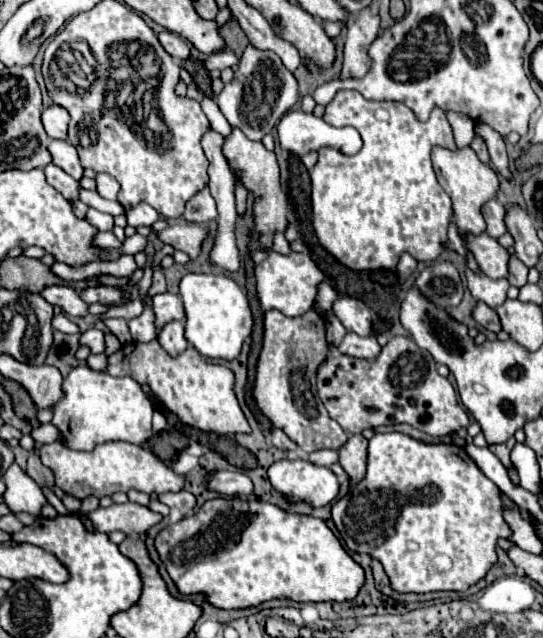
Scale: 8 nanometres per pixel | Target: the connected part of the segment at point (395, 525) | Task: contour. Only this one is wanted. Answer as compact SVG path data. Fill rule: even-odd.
M400 432L376 434L370 440L370 446L368 446L368 472L366 472L366 478L362 480L362 488L364 488L364 492L356 494L360 508L348 508L348 494L346 494L346 498L338 500L332 506L332 518L334 518L336 528L342 534L340 538L344 540L344 544L350 550L354 550L354 552L368 552L372 558L382 562L382 566L384 566L384 570L386 570L386 574L388 574L388 578L392 582L392 588L396 592L432 592L432 590L466 592L472 584L482 580L492 566L496 566L496 562L498 562L498 556L496 556L496 542L498 542L498 538L512 534L512 528L506 524L506 520L502 516L502 506L500 506L500 500L498 500L498 486L482 474L482 470L474 464L474 460L466 454L464 448L454 446L454 444L426 444L426 442L414 440L414 438L410 438L406 434L400 434ZM396 502L406 502L400 508L398 516L396 516Z

